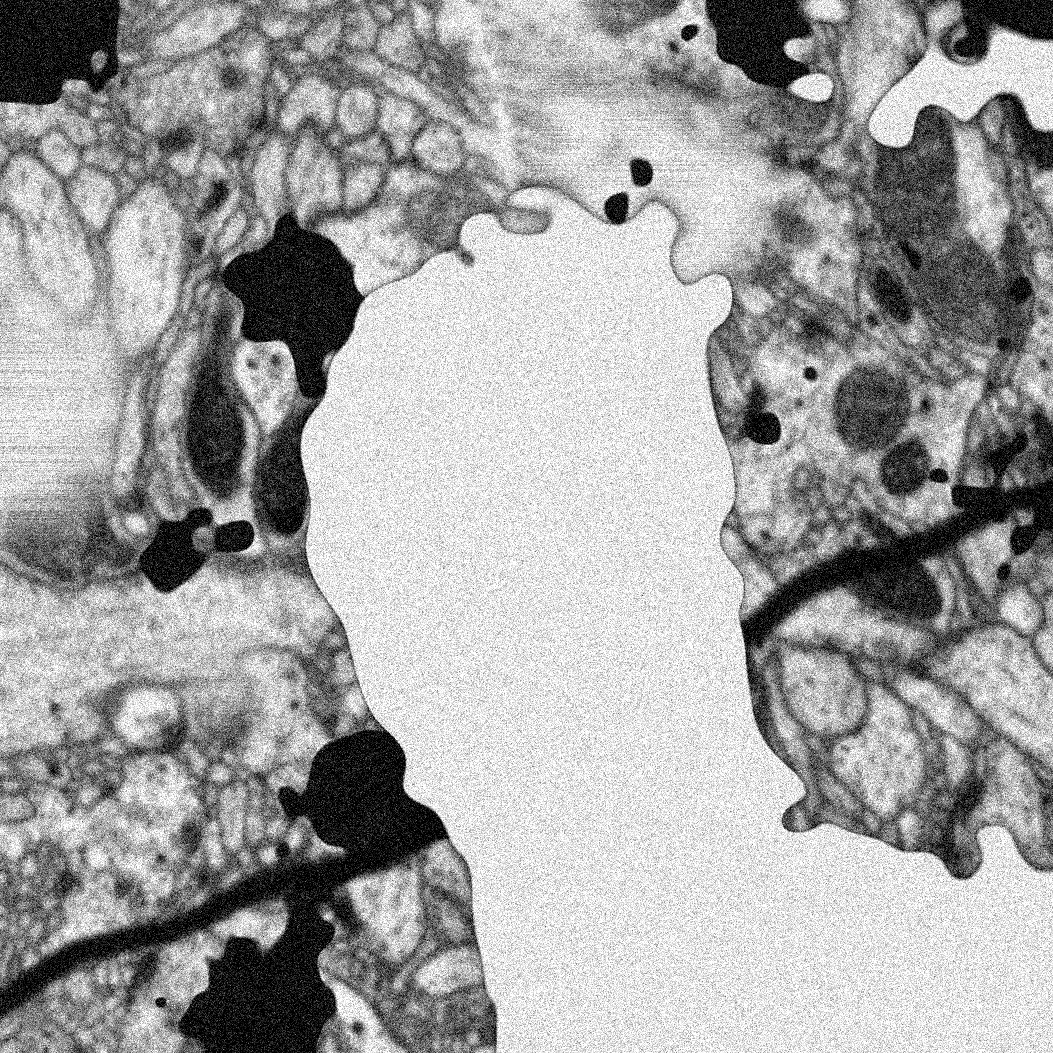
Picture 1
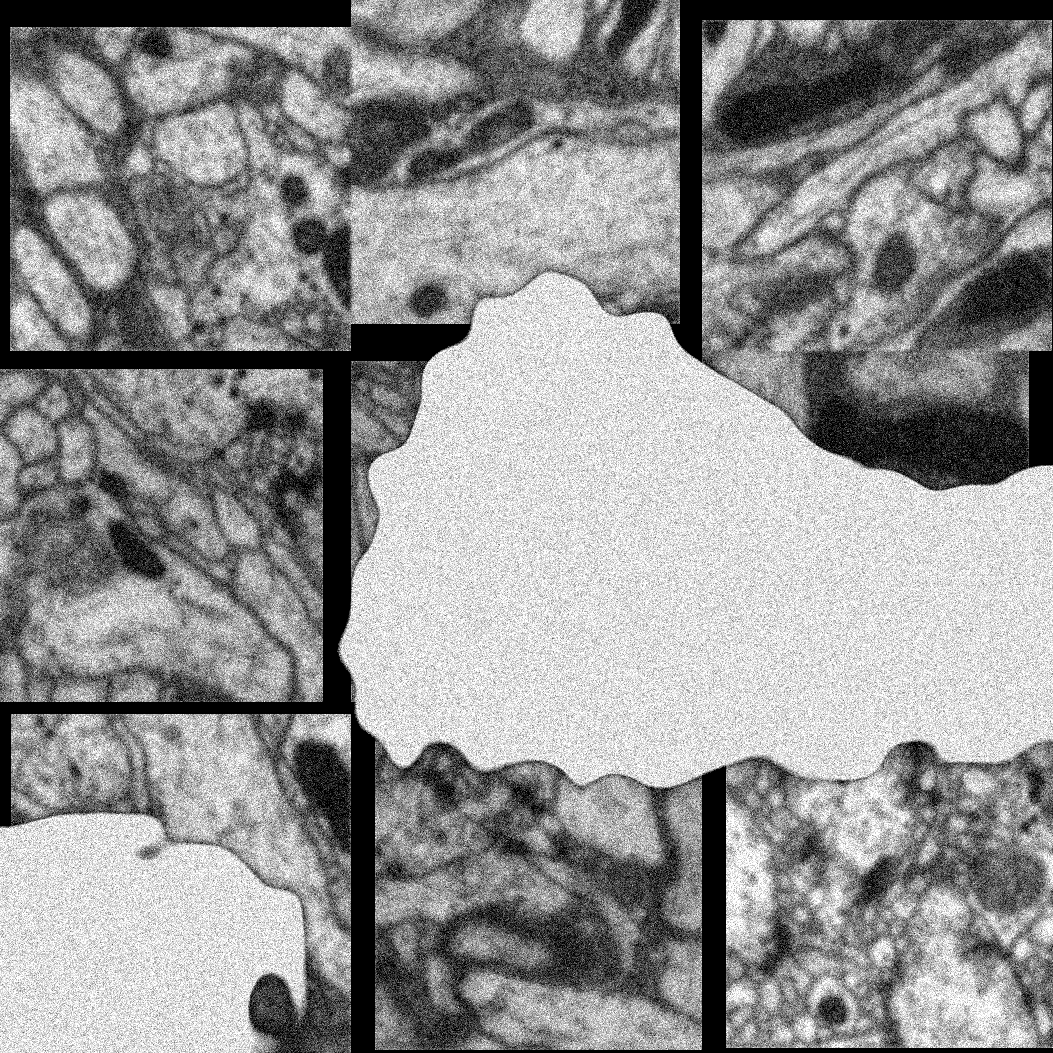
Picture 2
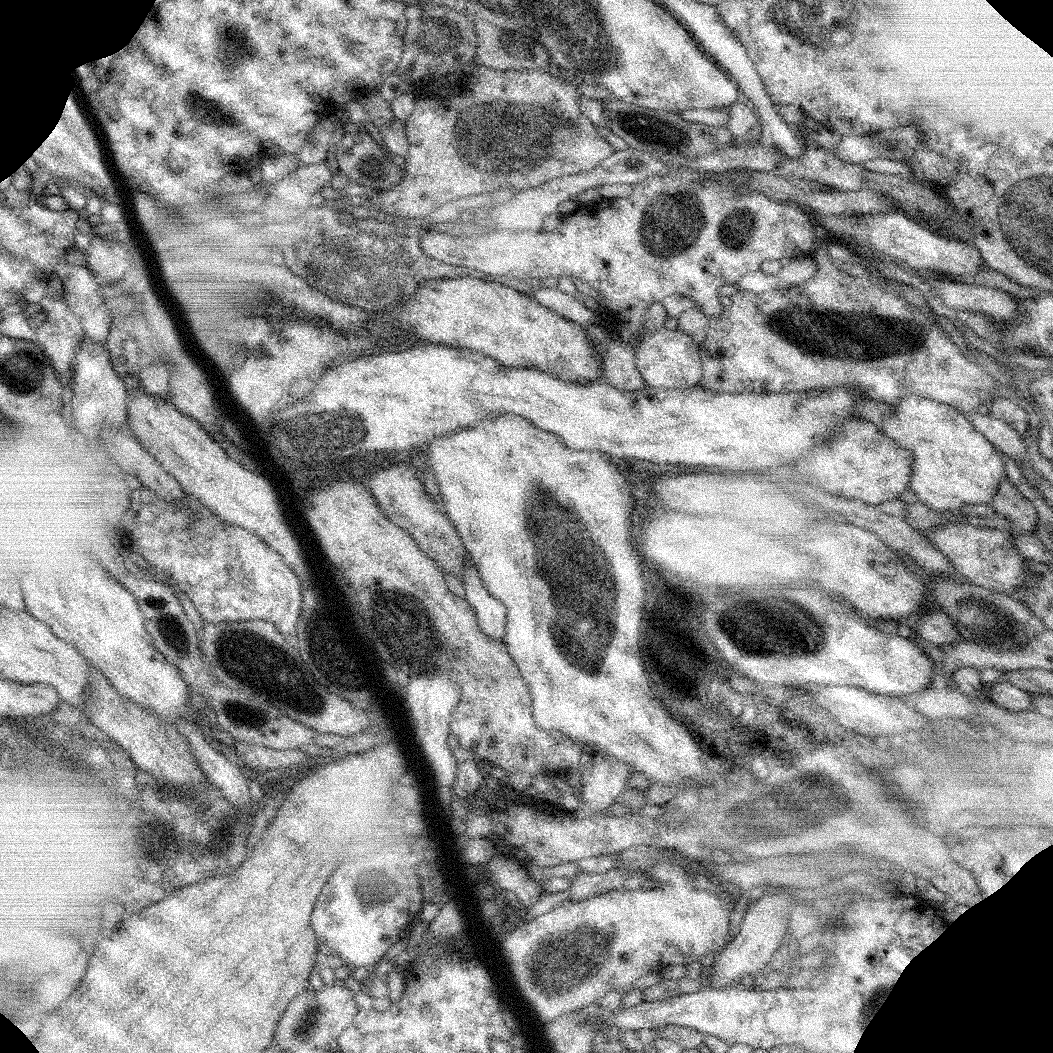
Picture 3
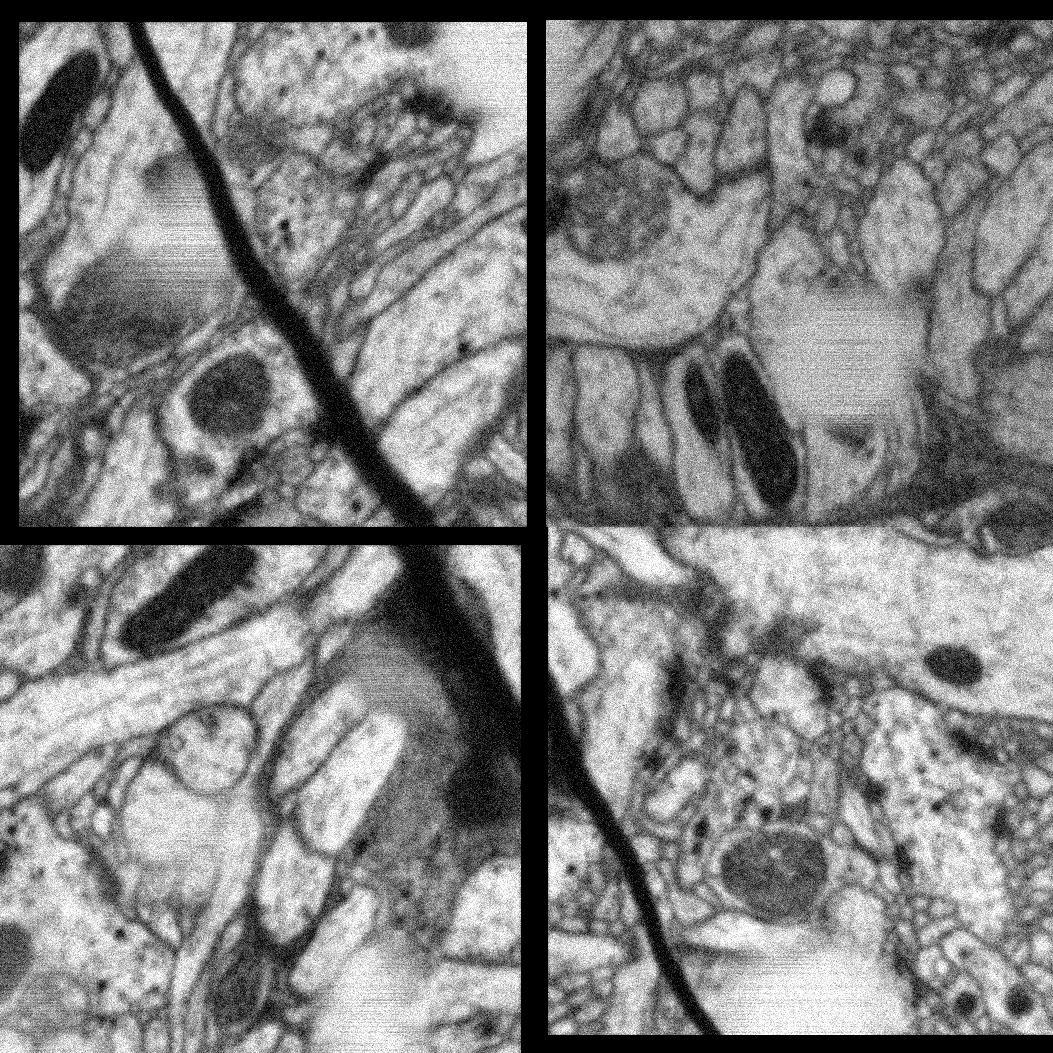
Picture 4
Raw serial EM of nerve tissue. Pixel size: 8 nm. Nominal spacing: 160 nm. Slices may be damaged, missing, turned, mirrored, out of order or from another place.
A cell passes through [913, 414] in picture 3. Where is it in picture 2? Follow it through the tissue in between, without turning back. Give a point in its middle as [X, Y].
[205, 145]

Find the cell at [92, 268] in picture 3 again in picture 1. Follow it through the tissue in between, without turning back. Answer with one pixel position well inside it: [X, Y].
[398, 45]

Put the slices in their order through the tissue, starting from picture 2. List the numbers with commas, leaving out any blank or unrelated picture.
2, 4, 1, 3

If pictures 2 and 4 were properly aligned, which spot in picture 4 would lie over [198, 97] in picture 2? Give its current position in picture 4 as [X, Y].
[168, 783]

